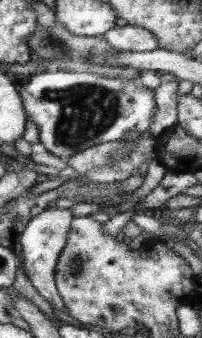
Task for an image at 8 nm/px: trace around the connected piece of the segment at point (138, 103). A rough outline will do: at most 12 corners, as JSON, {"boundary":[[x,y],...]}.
{"boundary":[[61,70],[23,83],[61,159],[150,129],[154,90]]}

